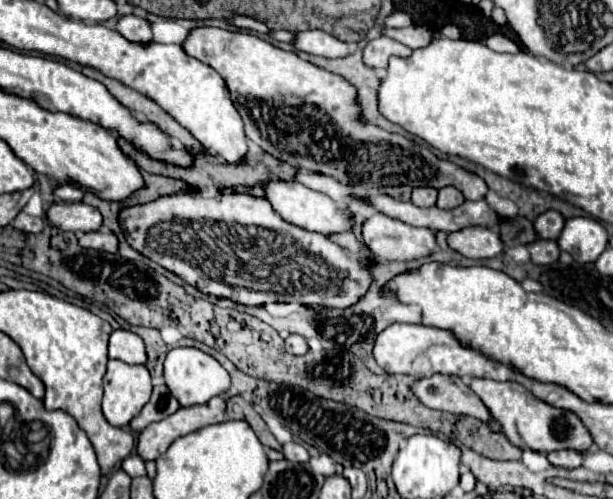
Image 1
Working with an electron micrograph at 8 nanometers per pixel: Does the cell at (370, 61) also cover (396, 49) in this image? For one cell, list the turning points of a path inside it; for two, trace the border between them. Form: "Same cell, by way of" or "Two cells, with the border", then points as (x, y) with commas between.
Same cell, by way of (383, 54)

